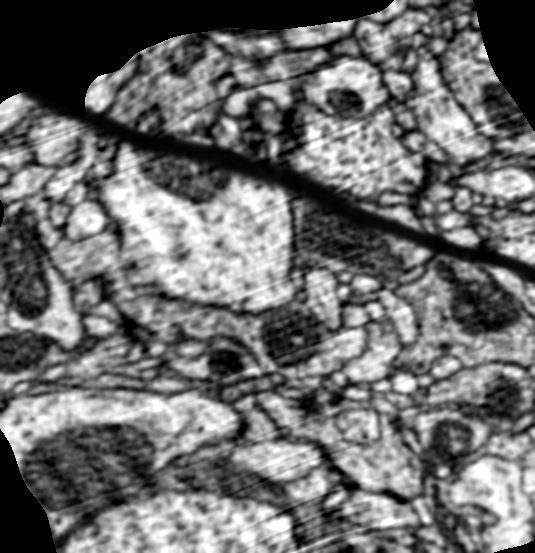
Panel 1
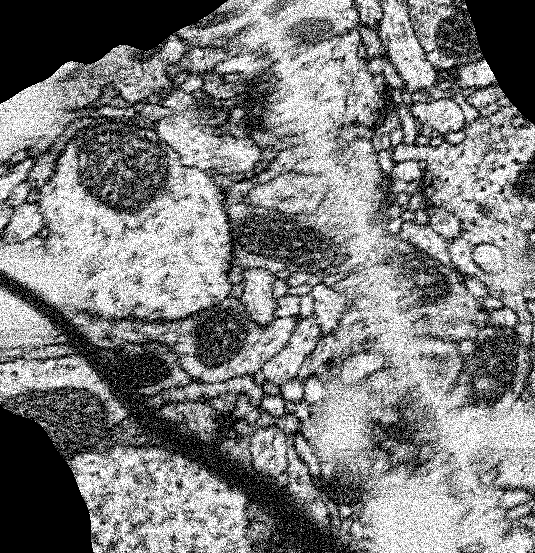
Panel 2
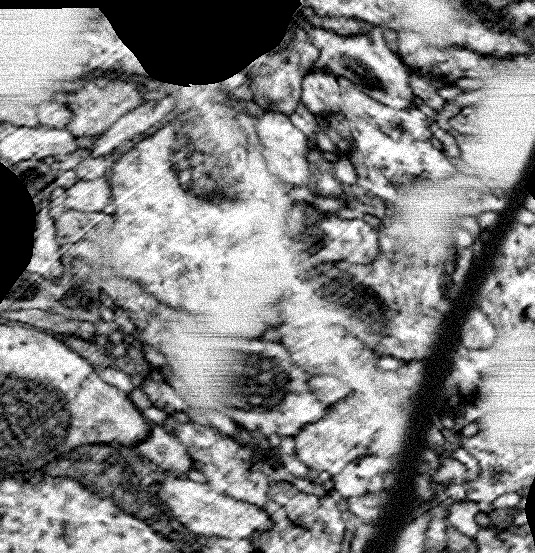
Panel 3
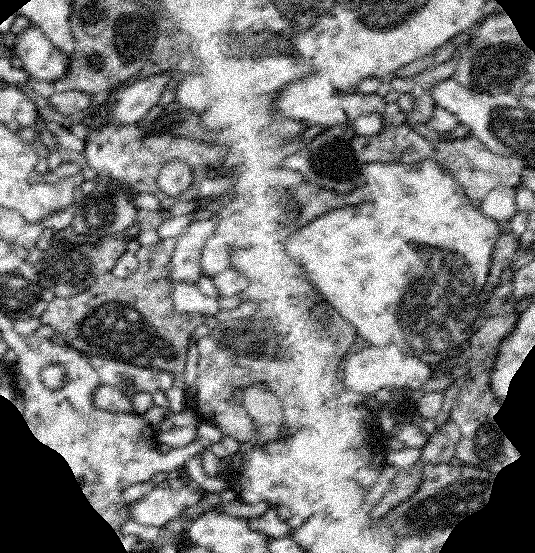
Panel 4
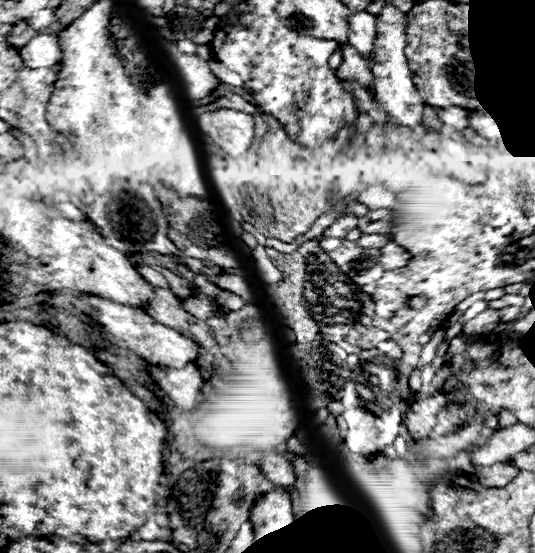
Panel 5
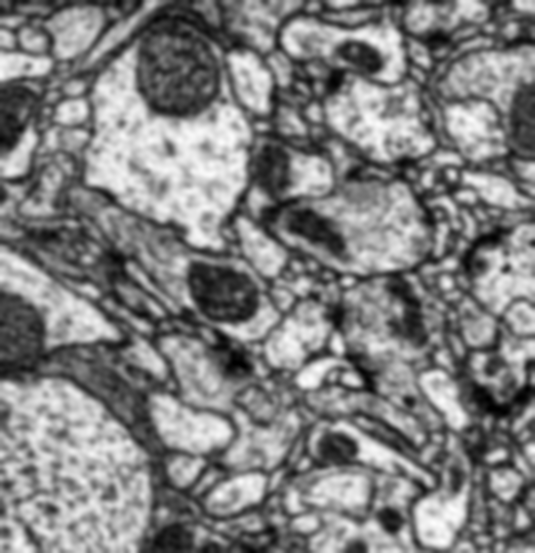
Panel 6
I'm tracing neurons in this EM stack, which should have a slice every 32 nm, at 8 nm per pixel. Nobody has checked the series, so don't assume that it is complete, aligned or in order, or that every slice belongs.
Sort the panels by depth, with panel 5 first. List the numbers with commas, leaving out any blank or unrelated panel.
5, 4, 2, 1, 3, 6

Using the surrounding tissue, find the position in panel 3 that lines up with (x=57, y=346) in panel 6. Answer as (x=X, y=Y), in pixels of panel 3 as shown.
(x=76, y=443)

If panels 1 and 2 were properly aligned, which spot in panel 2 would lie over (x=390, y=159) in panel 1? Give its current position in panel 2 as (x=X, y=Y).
(x=356, y=82)

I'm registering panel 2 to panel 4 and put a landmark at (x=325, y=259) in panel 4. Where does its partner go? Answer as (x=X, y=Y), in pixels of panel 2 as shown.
(x=210, y=271)

